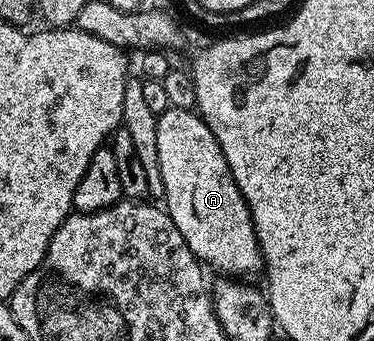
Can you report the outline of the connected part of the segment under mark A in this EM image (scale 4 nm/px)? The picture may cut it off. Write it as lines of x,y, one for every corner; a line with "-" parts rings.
170,106
157,115
157,161
161,165
161,181
165,185
163,199
167,216
173,225
177,225
191,252
208,268
216,267
224,271
227,277
243,277
246,271
260,270
259,242
249,205
241,189
237,189
237,181
233,181
233,173
227,168
225,153
221,153
217,137
213,137
209,125
205,125
205,121
194,110

